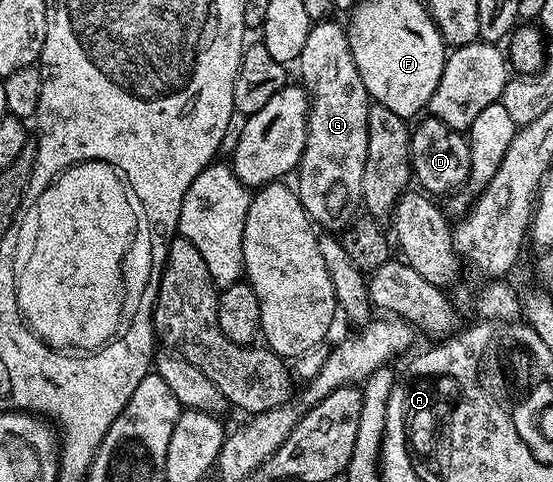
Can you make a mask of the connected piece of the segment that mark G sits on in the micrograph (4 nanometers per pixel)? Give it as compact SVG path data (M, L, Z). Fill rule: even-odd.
M316 20L309 25L308 35L306 36L306 44L302 48L298 59L298 67L300 66L300 78L305 90L308 92L308 135L306 136L306 148L302 152L302 160L298 167L298 175L300 174L300 186L298 185L298 193L300 202L304 206L304 211L308 213L309 218L317 227L323 228L328 232L340 232L351 226L357 217L358 211L362 206L360 193L362 192L362 168L366 168L366 144L368 143L368 129L366 128L366 120L368 119L368 108L370 99L366 92L366 84L362 84L362 76L358 76L358 68L354 64L354 56L350 52L350 40L348 39L347 29L343 25L340 26L333 20Z

